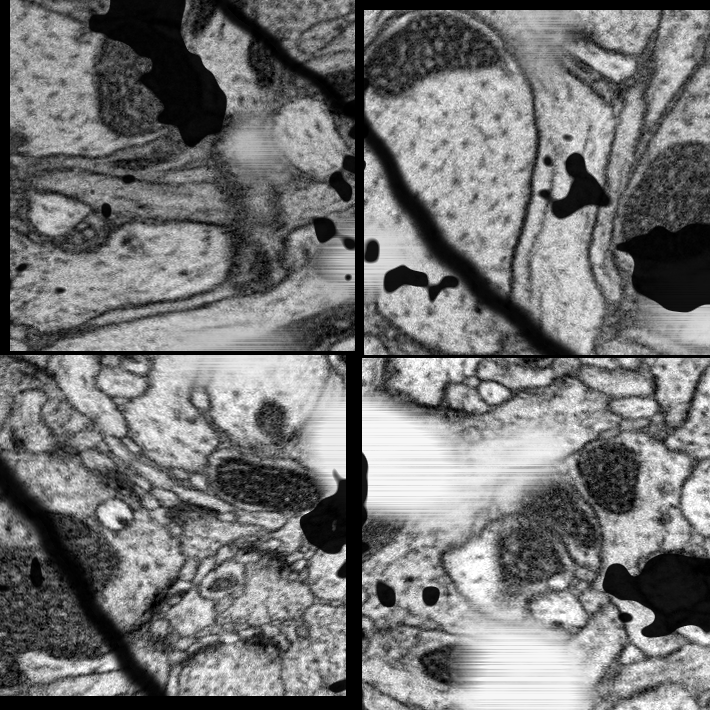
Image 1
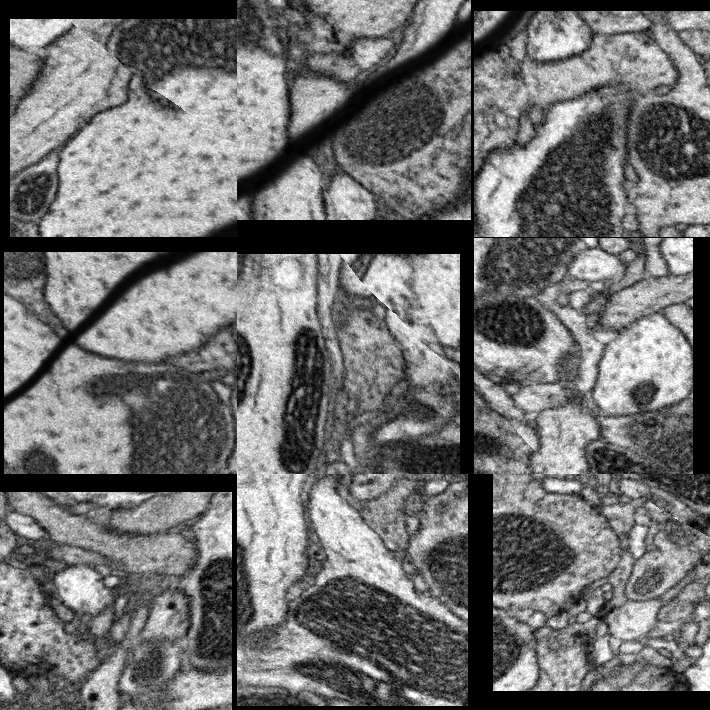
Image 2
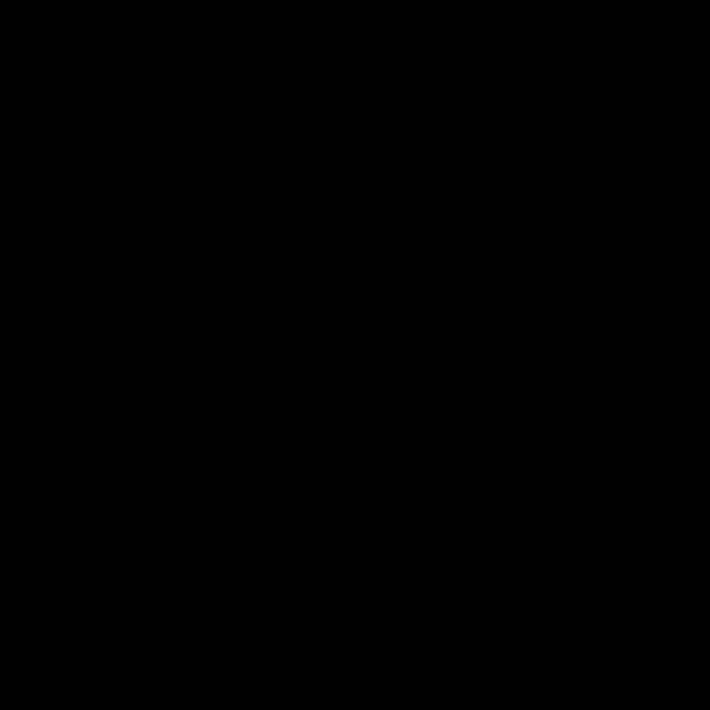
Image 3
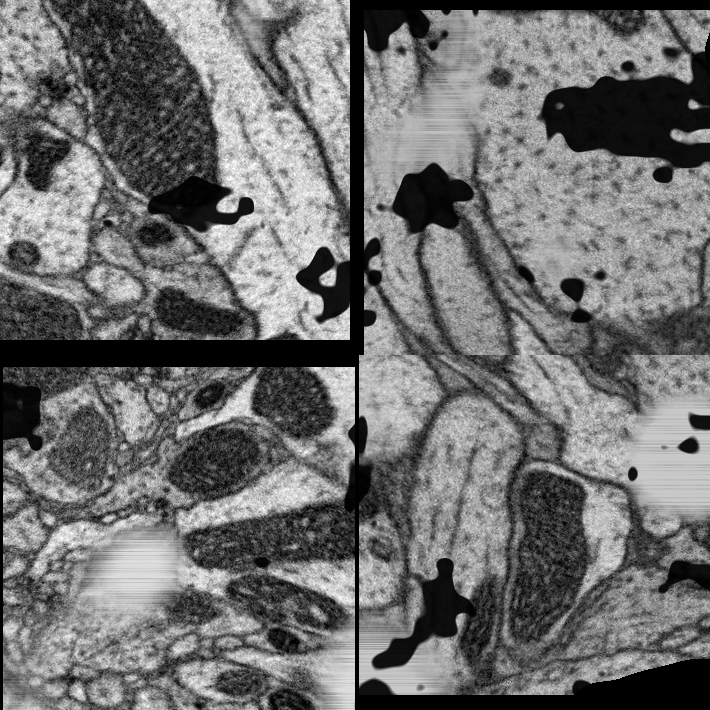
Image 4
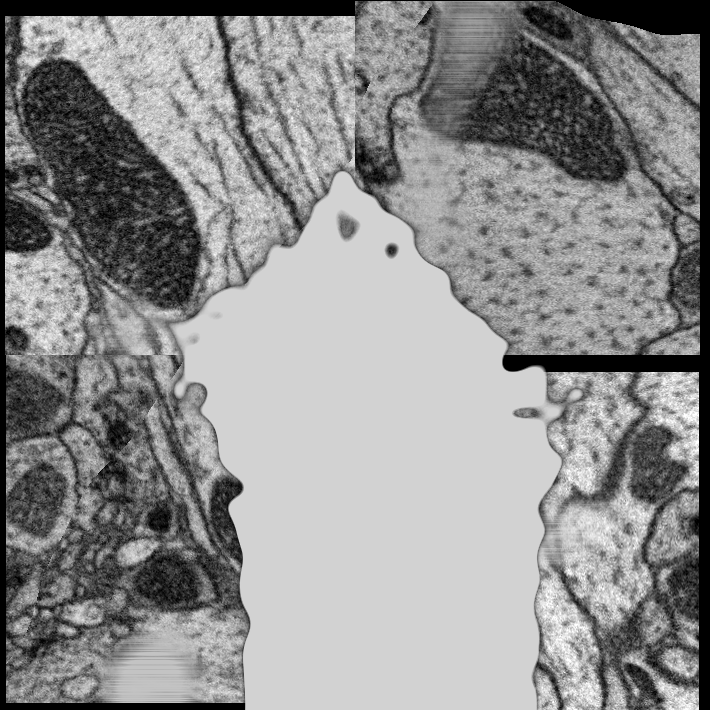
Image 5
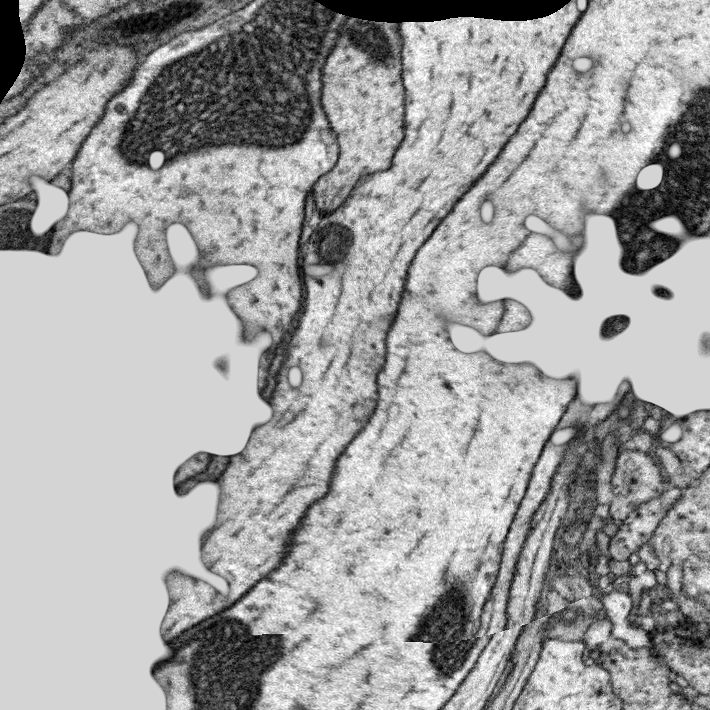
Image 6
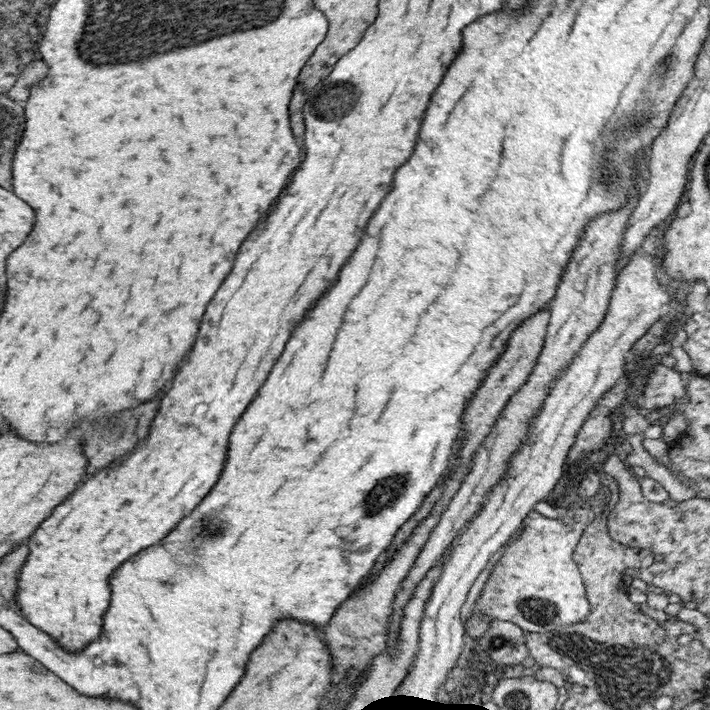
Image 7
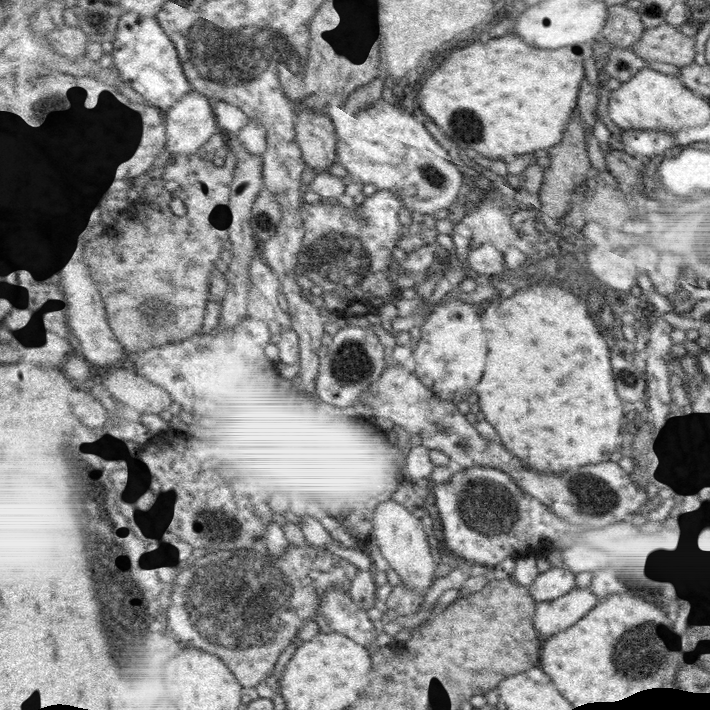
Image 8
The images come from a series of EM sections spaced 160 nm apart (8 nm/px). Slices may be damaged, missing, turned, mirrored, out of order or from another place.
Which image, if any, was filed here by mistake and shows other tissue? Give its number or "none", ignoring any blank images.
8

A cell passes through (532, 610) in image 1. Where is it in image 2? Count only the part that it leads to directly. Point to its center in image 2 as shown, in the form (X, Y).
(595, 265)

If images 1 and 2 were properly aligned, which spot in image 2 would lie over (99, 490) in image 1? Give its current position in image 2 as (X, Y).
(555, 495)

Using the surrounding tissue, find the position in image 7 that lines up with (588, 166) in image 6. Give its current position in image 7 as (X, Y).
(571, 41)

